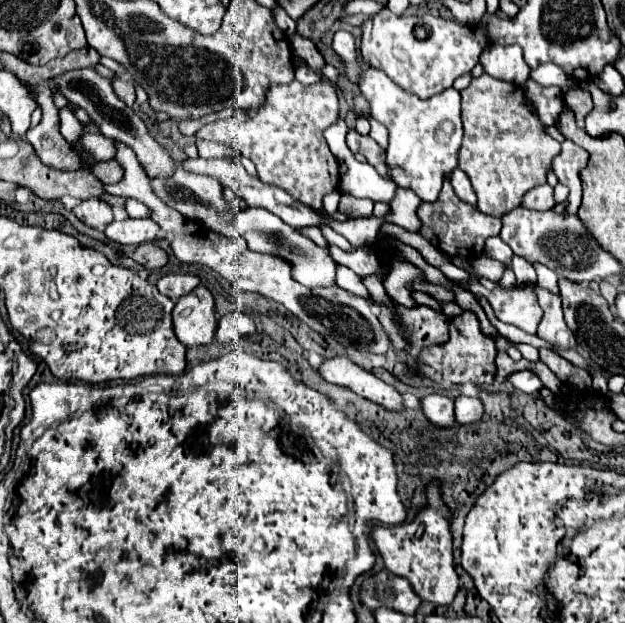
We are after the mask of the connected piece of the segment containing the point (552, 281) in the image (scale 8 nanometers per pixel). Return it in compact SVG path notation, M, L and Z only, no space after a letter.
M535 262L533 266L537 273L536 285L547 289L554 294L559 294L558 277L556 272L554 270L552 271L552 269L547 266L538 264L537 262Z

